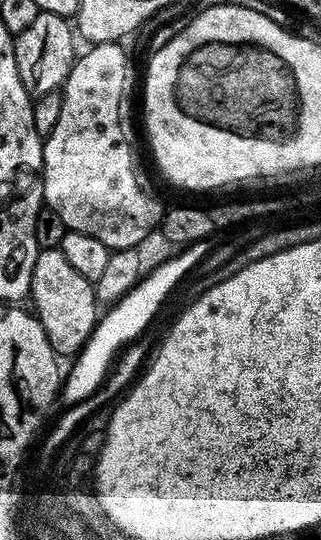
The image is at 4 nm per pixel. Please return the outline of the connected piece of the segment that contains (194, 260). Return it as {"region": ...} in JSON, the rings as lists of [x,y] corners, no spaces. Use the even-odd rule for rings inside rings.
{"region":[[[207,240],[195,241],[187,247],[181,248],[177,257],[169,259],[165,265],[160,265],[152,274],[145,276],[140,282],[115,305],[107,310],[108,313],[97,320],[92,329],[92,334],[87,343],[75,354],[71,362],[72,370],[67,370],[62,381],[62,388],[58,394],[59,400],[65,401],[65,406],[74,406],[84,400],[95,397],[101,392],[118,354],[129,343],[135,342],[140,337],[139,333],[151,323],[160,309],[160,304],[168,297],[168,292],[203,259],[208,253]]]}

